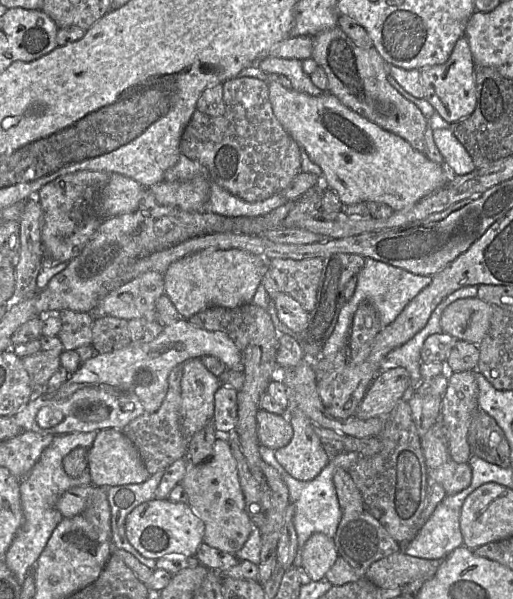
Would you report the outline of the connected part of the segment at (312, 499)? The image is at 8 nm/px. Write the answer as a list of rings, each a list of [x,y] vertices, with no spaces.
[[[261,446],[259,448],[259,454],[263,461],[278,471],[288,488],[289,502],[293,505],[295,511],[294,526],[297,534],[297,551],[294,559],[294,566],[302,567],[302,548],[308,538],[316,532],[324,533],[329,537],[333,537],[341,520],[343,511],[339,505],[333,482],[335,470],[337,468],[342,468],[347,471],[349,467],[362,455],[358,452],[339,451],[339,453],[336,453],[331,457],[330,462],[314,479],[303,481],[294,478],[286,472],[286,470],[276,460],[274,450]]]

